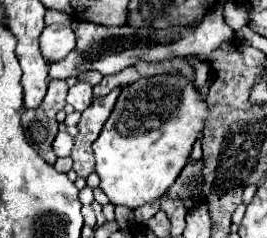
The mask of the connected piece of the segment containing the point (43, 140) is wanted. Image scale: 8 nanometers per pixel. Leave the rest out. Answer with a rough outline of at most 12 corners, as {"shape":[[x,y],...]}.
{"shape":[[51,80],[43,102],[25,108],[27,142],[45,162],[57,156],[51,142],[59,132],[55,114],[65,108],[69,86]]}

